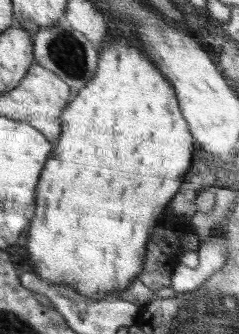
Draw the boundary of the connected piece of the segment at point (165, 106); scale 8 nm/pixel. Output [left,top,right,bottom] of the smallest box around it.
[27,36,195,300]

